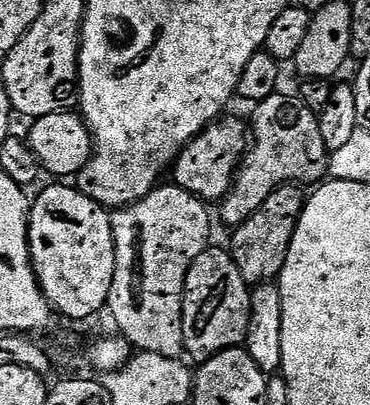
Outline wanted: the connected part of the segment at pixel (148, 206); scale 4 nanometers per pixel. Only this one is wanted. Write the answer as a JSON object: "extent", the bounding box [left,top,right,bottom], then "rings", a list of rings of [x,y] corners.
{"extent":[108,184,211,359],"rings":[[[173,184],[159,185],[148,196],[130,206],[119,206],[110,214],[112,236],[116,248],[116,268],[110,289],[108,314],[118,325],[117,333],[130,343],[135,351],[156,353],[174,359],[183,357],[184,328],[182,327],[182,293],[188,268],[200,252],[210,245],[211,207],[192,192]]]}

